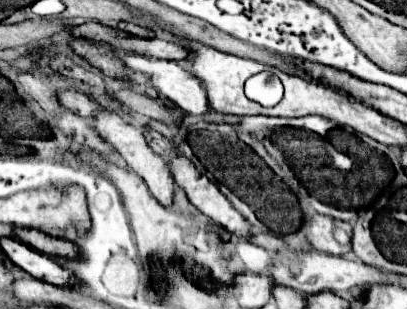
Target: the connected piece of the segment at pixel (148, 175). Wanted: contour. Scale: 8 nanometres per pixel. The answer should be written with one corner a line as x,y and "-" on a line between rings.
99,107
99,111
95,111
93,127
95,127
95,131
97,131
99,135
103,135
103,139
105,139
107,143
111,143
111,145
115,147
115,151
125,159
127,167
133,169
133,171
147,183
147,187
149,187
149,191
153,193
153,197
155,197
159,203
163,203
165,207
171,207
171,205
173,205
175,181
171,179
171,173
169,173
167,163
165,163
161,157
157,157
157,155
149,149
149,145
147,145
143,133
141,133
137,127
125,123
125,121
119,117
119,113
115,113
115,111
103,111
103,107

